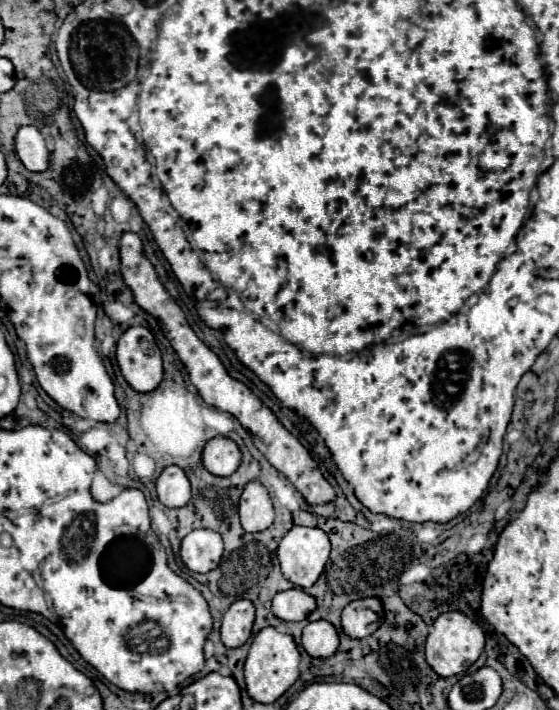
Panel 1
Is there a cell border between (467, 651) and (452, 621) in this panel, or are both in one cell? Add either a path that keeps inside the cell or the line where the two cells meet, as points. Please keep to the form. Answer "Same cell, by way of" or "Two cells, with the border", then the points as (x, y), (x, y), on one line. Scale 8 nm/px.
Same cell, by way of (465, 653)

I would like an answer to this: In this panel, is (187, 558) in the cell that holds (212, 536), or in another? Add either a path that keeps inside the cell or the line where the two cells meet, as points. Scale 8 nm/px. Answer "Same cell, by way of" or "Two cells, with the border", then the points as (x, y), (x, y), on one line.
Same cell, by way of (191, 542)

